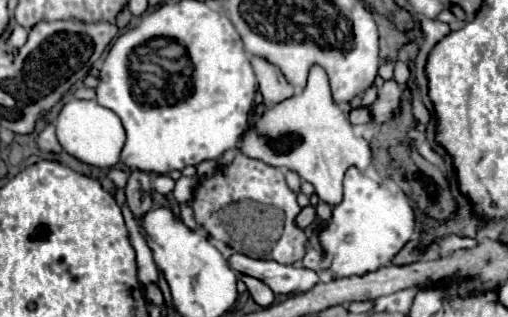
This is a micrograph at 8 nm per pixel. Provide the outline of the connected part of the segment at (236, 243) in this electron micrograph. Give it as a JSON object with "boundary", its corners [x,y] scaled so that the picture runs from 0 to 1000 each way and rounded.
{"boundary":[[[467,486],[451,524],[435,524],[435,536],[427,536],[423,555],[396,568],[392,587],[384,593],[376,656],[380,656],[388,707],[400,713],[404,738],[411,738],[423,757],[435,757],[463,795],[474,795],[494,814],[541,820],[549,833],[581,833],[600,801],[604,744],[596,726],[589,726],[581,713],[581,681],[589,675],[593,656],[581,631],[581,612],[561,580],[557,543],[549,530],[526,524],[510,505],[494,505],[482,486]]]}

